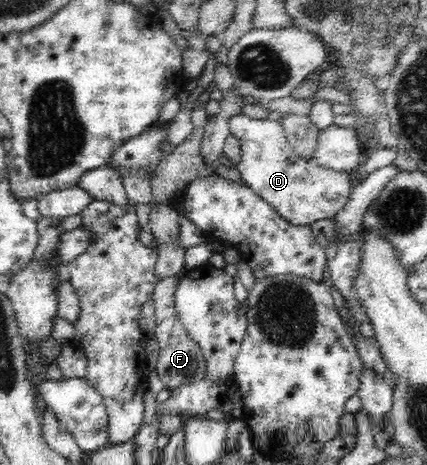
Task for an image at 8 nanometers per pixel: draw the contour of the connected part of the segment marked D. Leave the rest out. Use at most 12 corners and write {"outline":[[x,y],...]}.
{"outline":[[229,119],[243,183],[292,225],[342,211],[347,172],[301,158],[279,120]]}

